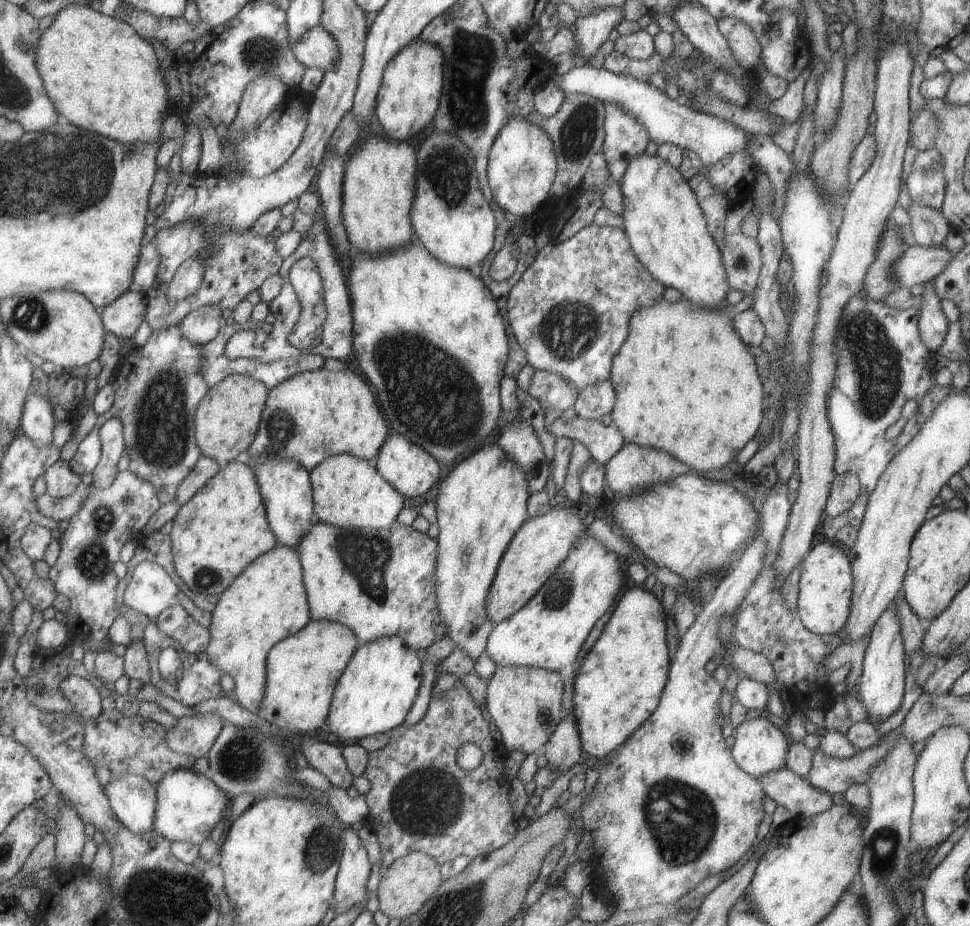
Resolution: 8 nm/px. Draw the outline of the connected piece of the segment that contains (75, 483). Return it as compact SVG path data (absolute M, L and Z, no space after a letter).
M58 460L43 475L46 479L47 494L53 498L70 496L82 485L81 476L72 469L70 461Z

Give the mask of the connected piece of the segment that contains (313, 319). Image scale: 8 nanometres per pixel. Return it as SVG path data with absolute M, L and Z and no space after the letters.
M302 258L292 266L290 283L302 304L302 312L298 324L288 336L288 342L291 346L304 350L319 346L328 312L324 304L322 276L312 258Z

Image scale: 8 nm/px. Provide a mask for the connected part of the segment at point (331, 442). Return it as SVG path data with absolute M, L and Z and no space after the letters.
M323 367L320 370L296 374L296 376L288 378L284 382L280 382L275 388L270 389L258 433L252 445L248 446L243 460L247 460L246 456L256 458L256 460L264 458L264 456L266 458L278 456L278 460L292 458L308 471L316 468L326 458L336 456L336 454L352 454L352 456L362 458L362 460L374 461L378 457L380 448L384 446L384 442L392 434L378 404L368 382L356 372L349 370L332 371Z

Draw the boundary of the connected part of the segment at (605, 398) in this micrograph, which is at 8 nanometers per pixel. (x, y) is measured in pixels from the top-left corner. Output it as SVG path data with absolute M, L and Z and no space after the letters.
M602 380L598 384L588 384L579 392L574 404L577 417L585 420L598 420L606 414L611 414L616 404L616 394L609 380Z

